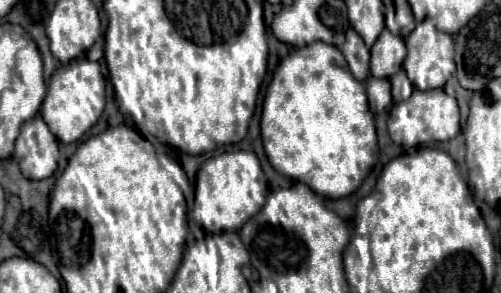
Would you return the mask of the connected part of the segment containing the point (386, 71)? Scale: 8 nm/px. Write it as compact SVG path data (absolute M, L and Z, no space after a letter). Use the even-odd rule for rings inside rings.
M387 29L379 35L379 41L371 47L371 75L373 77L391 77L395 75L405 59L405 41L399 35L389 33Z

